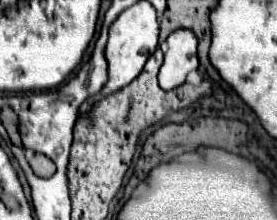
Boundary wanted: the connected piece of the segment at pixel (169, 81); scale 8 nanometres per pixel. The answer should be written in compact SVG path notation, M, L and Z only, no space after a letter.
M178 29L170 33L166 47L168 49L164 53L164 65L160 67L158 81L162 89L172 91L186 81L186 75L190 71L198 69L198 57L196 57L198 41L192 31Z

